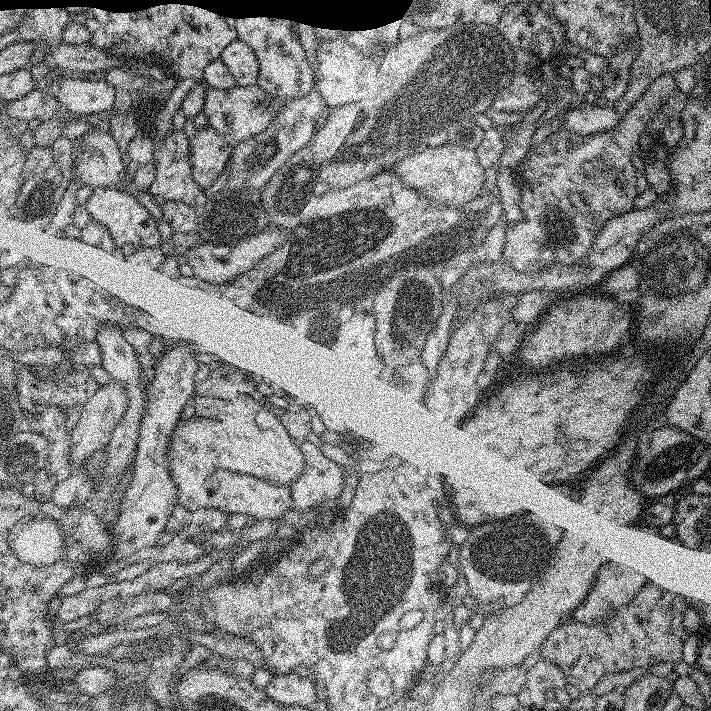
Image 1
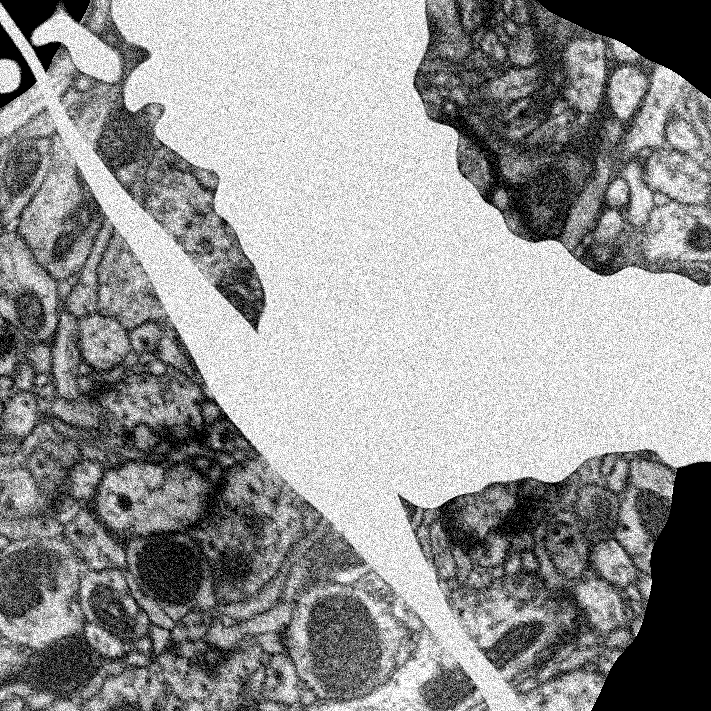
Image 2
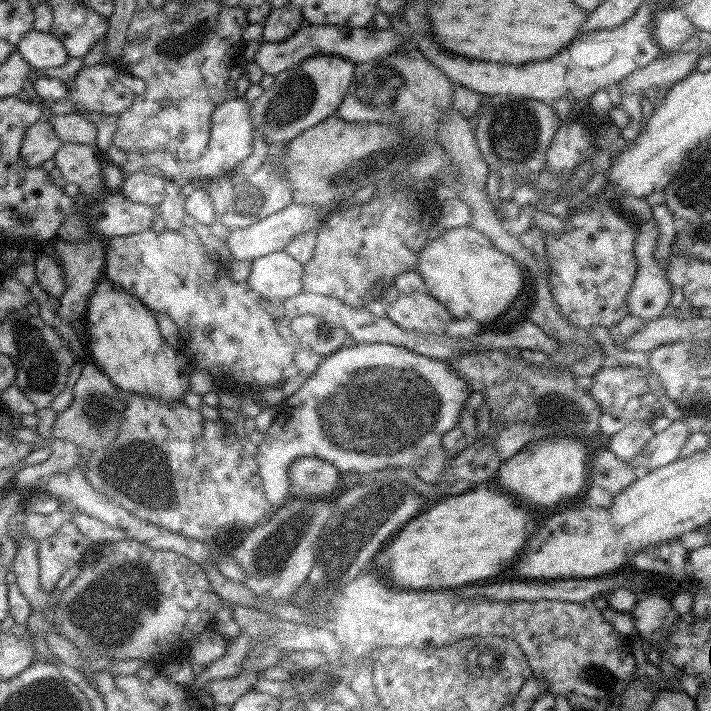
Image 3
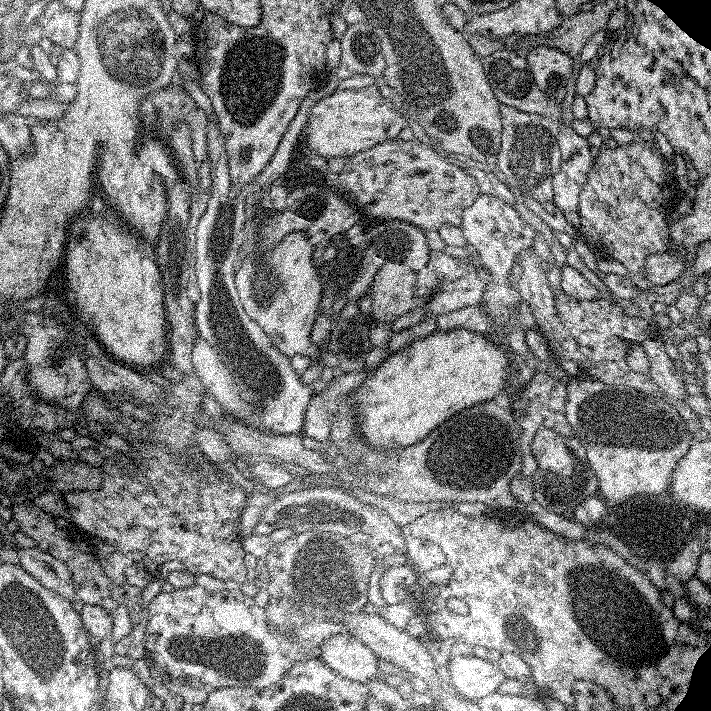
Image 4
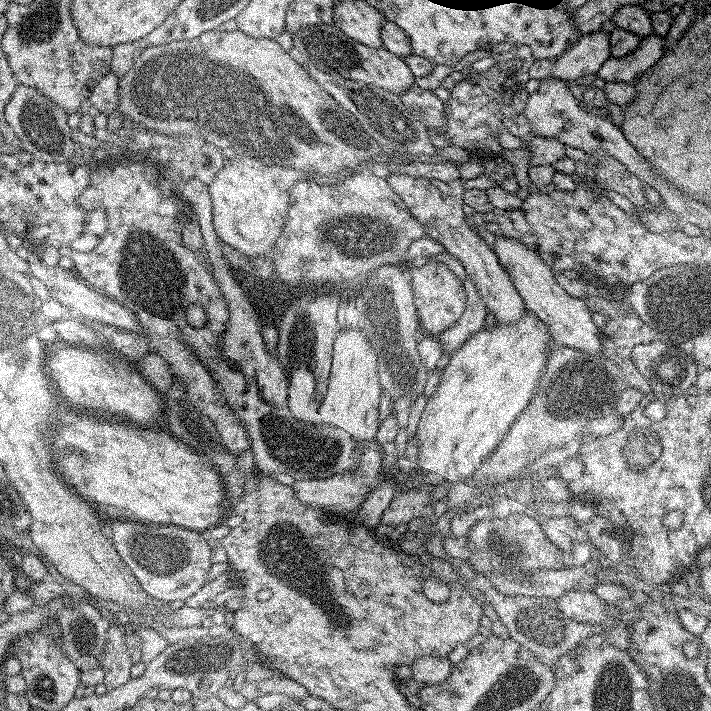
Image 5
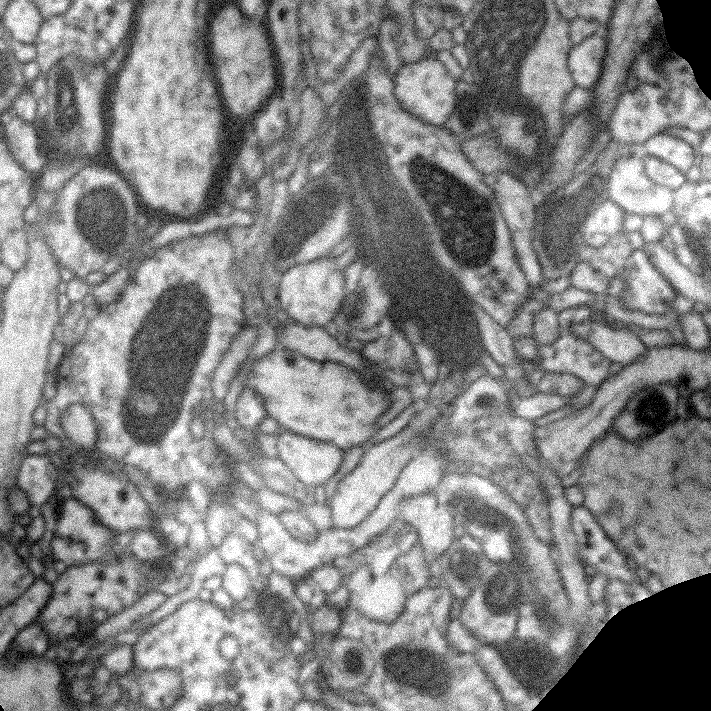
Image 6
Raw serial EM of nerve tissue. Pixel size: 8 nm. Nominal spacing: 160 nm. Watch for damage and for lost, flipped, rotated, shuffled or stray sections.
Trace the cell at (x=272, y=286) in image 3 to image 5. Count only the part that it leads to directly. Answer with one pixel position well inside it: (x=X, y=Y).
(x=433, y=203)

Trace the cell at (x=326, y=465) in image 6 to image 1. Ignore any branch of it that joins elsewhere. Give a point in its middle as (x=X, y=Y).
(x=232, y=492)

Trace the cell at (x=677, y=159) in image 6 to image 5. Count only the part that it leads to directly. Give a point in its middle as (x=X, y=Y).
(x=357, y=22)

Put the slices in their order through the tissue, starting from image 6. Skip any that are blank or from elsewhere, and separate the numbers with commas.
6, 1, 5, 4, 2, 3

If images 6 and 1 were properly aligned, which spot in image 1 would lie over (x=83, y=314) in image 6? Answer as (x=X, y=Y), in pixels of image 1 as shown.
(x=444, y=620)

